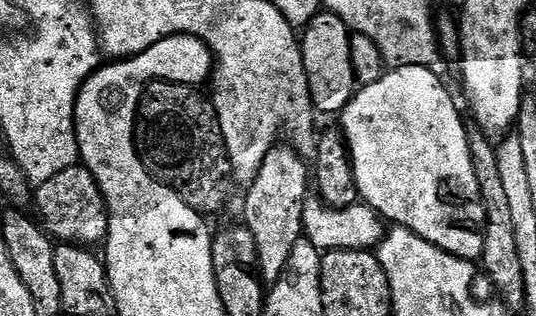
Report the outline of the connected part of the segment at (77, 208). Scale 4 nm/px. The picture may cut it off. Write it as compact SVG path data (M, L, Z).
M82 163L69 167L65 171L57 171L53 179L41 183L34 190L33 206L39 214L38 220L44 229L56 242L95 247L95 244L106 242L107 239L107 204L103 198L103 192L99 190L97 179L93 179L90 171Z

